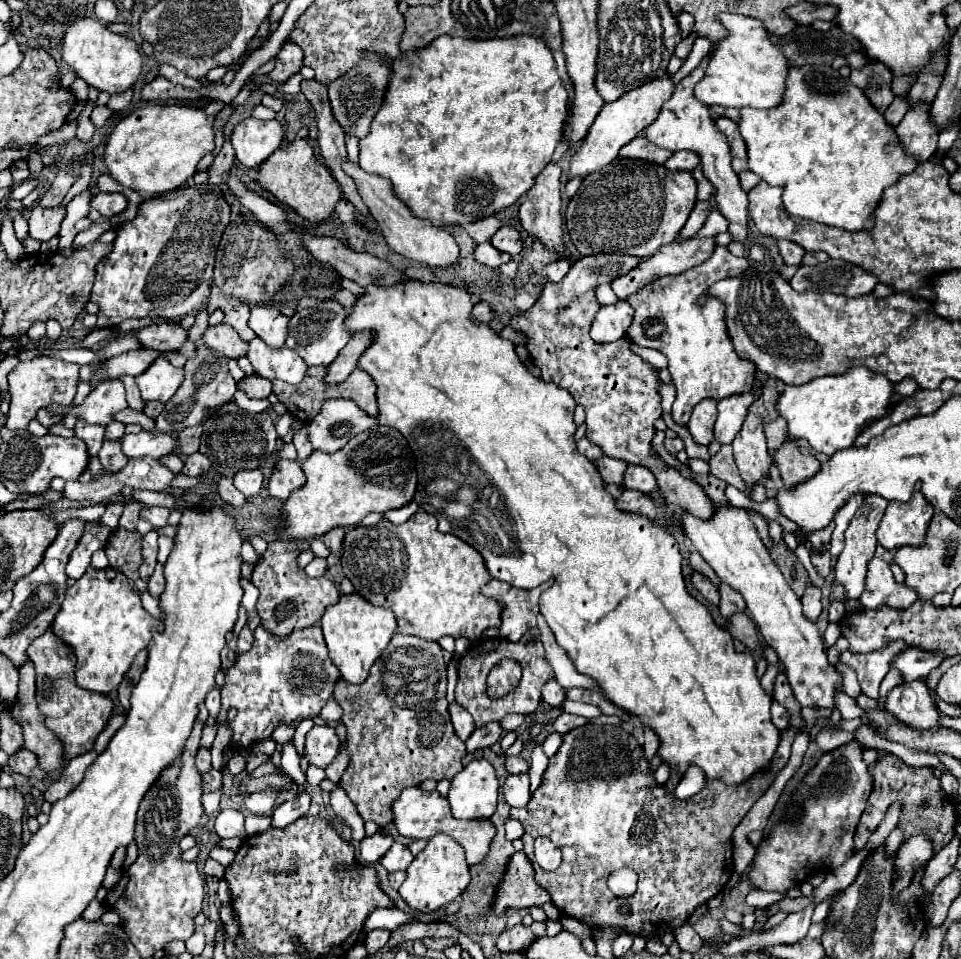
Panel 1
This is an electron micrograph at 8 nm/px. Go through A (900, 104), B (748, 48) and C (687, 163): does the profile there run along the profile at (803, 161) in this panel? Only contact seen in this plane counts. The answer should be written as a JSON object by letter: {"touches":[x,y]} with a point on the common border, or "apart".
{"A":{"touches":[887,122]},"B":{"touches":[774,105]},"C":"apart"}

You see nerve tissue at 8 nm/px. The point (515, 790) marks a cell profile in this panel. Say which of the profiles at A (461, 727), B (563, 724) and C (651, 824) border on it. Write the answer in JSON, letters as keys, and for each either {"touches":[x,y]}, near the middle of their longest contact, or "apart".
{"A":"apart","B":"apart","C":{"touches":[523,806]}}

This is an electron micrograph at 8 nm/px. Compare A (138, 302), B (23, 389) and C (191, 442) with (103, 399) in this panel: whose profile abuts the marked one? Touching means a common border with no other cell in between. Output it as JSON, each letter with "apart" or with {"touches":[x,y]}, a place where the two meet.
{"A":"apart","B":{"touches":[60,404]},"C":"apart"}

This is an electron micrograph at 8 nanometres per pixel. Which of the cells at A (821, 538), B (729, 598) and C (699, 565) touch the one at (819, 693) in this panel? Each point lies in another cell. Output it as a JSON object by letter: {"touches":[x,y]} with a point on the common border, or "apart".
{"A":"apart","B":{"touches":[737,591]},"C":{"touches":[708,564]}}

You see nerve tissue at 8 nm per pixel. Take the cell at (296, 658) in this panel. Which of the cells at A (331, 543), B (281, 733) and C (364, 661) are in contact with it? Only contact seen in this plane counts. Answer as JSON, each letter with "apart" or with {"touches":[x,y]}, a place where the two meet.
{"A":"apart","B":{"touches":[277,725]},"C":{"touches":[328,651]}}

